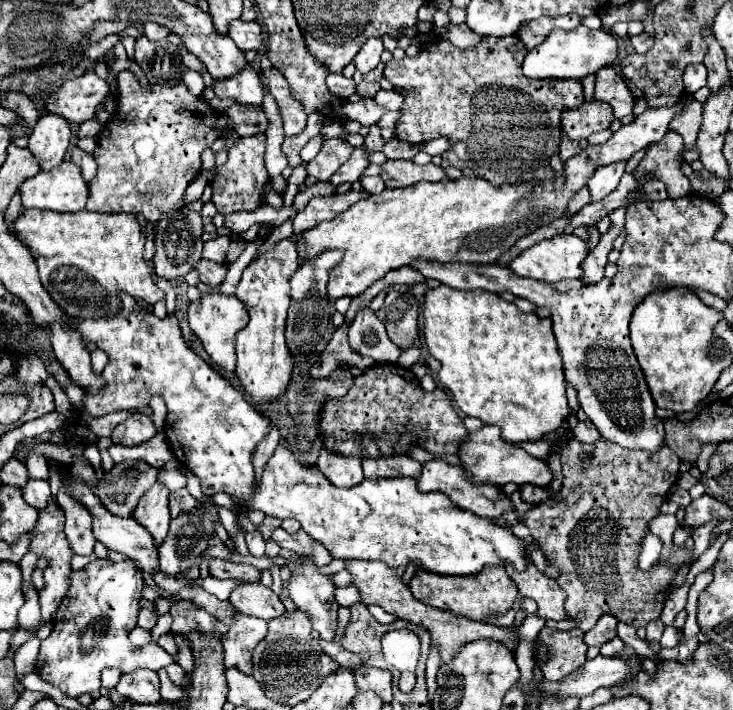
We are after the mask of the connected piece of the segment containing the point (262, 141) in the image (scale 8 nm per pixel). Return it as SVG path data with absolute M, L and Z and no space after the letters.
M258 133L252 137L242 137L236 141L232 149L228 149L228 161L216 171L212 179L212 203L218 213L228 215L234 211L254 211L262 205L264 185L270 181L268 171L264 167L264 151L266 151L266 135Z

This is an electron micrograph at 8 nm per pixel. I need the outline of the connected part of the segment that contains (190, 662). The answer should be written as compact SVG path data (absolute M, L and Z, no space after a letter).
M176 637L176 643L178 643L178 665L184 669L184 671L192 671L194 669L194 659L192 659L192 653L188 649L188 641L182 639L182 637Z

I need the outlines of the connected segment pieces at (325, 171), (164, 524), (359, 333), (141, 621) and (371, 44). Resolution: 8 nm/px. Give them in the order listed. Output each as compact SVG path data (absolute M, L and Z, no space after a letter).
M340 138L326 139L322 144L322 151L308 163L308 175L316 177L318 181L330 181L330 177L348 161L352 153L352 145Z
M154 483L144 497L140 497L132 517L136 523L144 525L152 539L154 545L160 547L164 537L168 535L168 525L170 525L170 513L168 513L168 489L162 483Z
M368 307L360 309L354 317L348 333L348 341L354 353L362 357L372 357L376 363L396 363L400 357L400 349L392 345L392 341L386 335L384 323L368 311Z
M142 607L142 609L138 611L138 625L140 625L140 627L144 627L144 629L152 629L156 621L158 621L158 619L156 619L156 615L154 615L152 609Z
M376 37L368 39L368 41L362 45L362 49L358 51L358 55L354 57L354 65L356 65L356 69L358 69L362 75L368 73L368 71L372 71L372 69L380 63L380 55L382 55L382 51L384 51L384 47L382 47L382 39L376 39Z

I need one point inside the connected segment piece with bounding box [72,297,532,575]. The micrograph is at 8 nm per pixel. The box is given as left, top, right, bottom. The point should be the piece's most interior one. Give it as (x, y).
(211, 429)

